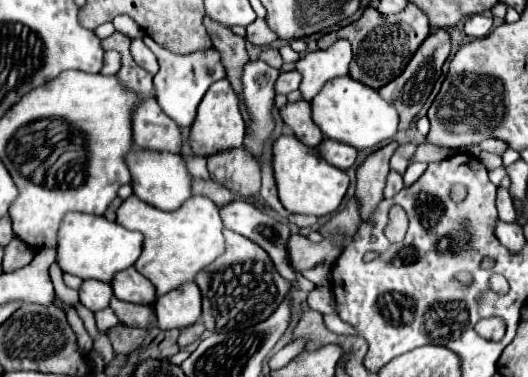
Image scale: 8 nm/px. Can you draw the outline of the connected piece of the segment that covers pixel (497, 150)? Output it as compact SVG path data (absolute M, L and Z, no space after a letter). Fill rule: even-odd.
M488 138L488 140L480 142L482 152L492 152L492 154L498 154L498 156L502 156L506 152L506 148L508 146L502 140L494 140L494 138Z

